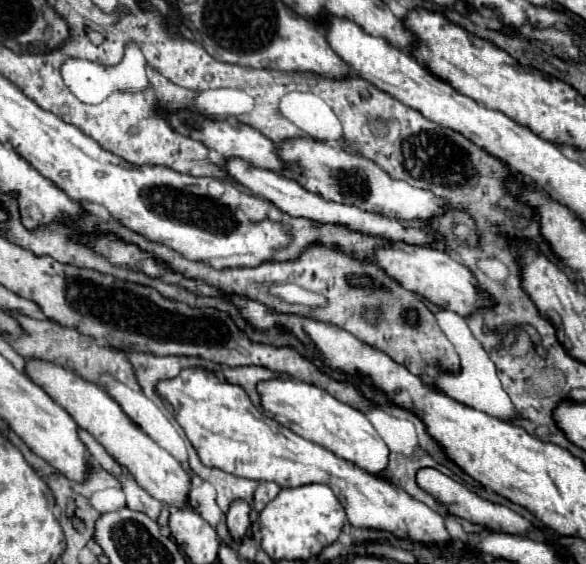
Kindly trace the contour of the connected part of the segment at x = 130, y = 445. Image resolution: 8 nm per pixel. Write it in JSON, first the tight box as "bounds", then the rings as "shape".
{"bounds":[26,361,190,509],"shape":[[[26,361],[26,373],[60,407],[64,407],[72,415],[72,419],[78,423],[78,427],[92,433],[94,439],[98,443],[102,443],[104,449],[122,467],[126,467],[132,473],[132,477],[136,479],[136,483],[142,489],[146,489],[154,499],[158,499],[158,501],[162,501],[162,503],[166,503],[170,507],[178,507],[178,509],[188,507],[190,475],[182,469],[178,459],[174,459],[168,451],[158,447],[158,443],[154,439],[150,439],[142,429],[138,429],[128,419],[128,415],[120,409],[120,405],[114,399],[110,399],[100,387],[80,379],[78,375],[74,375],[72,371],[68,371],[68,369],[60,367],[60,365],[46,363],[46,361]]]}

